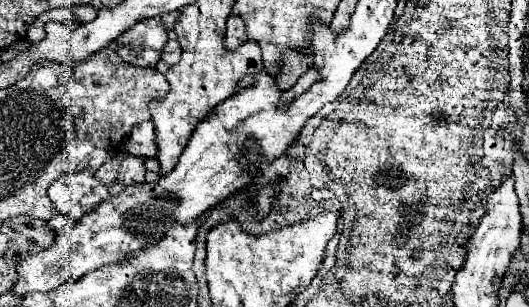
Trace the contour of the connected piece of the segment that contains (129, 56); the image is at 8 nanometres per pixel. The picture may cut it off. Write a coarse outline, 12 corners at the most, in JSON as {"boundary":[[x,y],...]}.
{"boundary":[[159,16],[141,18],[113,50],[133,66],[161,60],[167,30]]}

